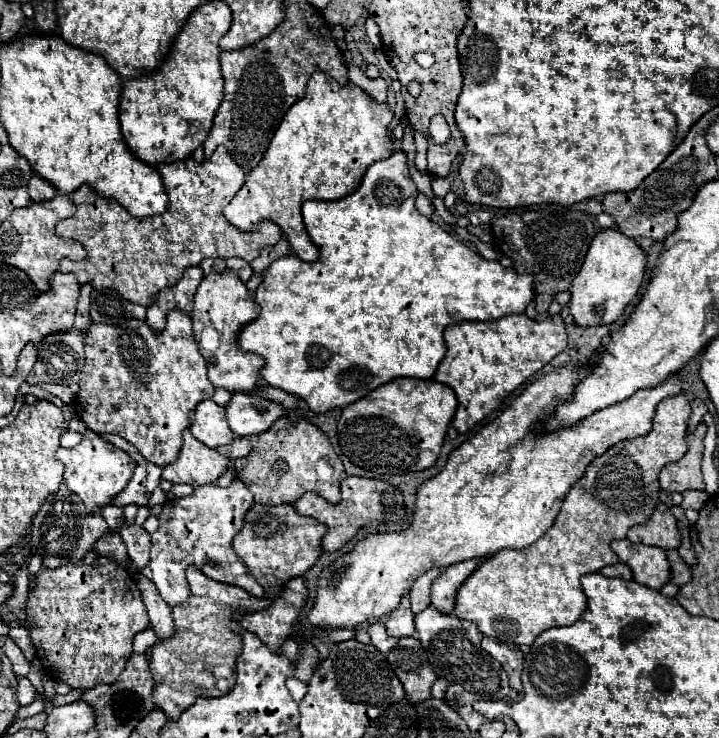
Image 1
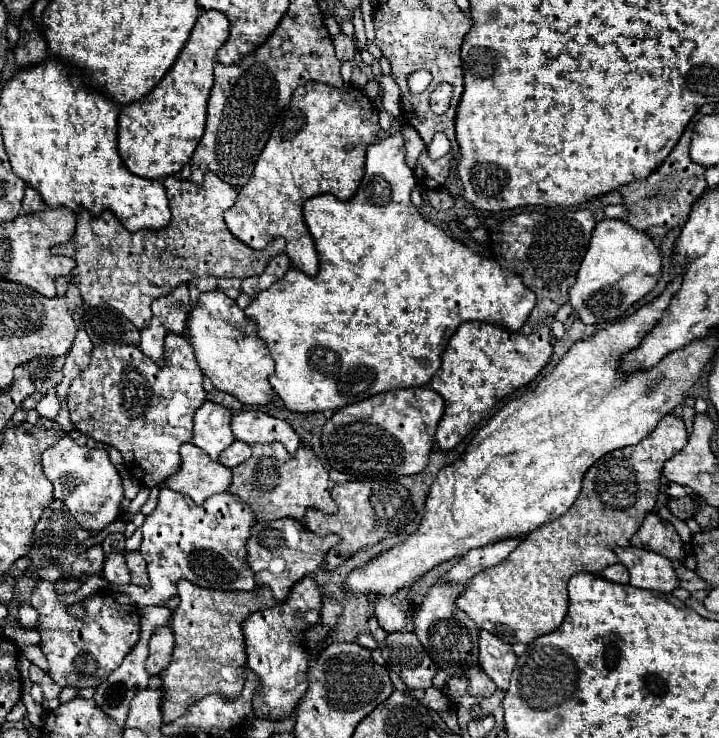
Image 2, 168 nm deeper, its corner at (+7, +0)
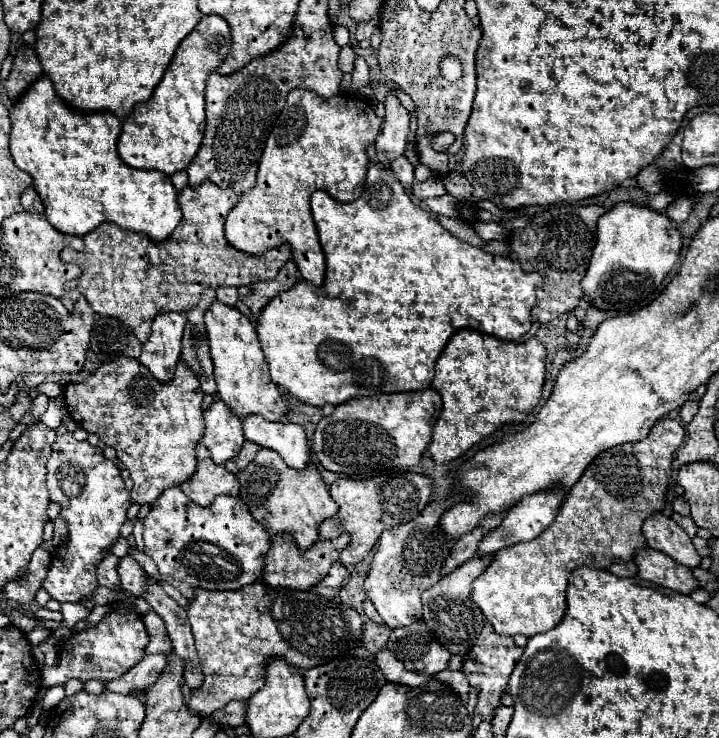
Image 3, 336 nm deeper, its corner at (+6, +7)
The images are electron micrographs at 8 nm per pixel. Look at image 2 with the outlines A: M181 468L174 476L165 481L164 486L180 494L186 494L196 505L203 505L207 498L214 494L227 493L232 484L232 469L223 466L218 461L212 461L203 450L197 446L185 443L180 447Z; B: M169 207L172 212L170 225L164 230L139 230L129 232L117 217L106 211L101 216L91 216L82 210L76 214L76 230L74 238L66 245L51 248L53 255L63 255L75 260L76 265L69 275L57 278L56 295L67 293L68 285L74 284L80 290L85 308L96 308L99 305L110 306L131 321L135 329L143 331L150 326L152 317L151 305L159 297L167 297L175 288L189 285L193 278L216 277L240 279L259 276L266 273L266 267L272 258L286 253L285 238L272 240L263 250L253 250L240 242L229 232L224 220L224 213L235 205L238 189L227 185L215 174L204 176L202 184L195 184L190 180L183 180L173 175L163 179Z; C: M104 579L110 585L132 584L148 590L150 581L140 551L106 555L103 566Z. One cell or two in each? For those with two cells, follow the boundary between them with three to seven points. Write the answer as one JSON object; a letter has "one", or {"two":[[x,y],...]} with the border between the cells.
{"A":"one","B":"one","C":{"two":[[124,554],[128,568],[131,582]]}}

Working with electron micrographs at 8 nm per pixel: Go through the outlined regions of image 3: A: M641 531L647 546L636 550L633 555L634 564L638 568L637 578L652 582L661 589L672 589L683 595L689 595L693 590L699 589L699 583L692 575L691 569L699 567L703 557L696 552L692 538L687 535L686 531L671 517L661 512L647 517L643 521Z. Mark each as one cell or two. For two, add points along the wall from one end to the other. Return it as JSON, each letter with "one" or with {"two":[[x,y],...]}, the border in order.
{"A":{"two":[[646,546],[661,550],[678,563],[684,564],[690,569]]}}

